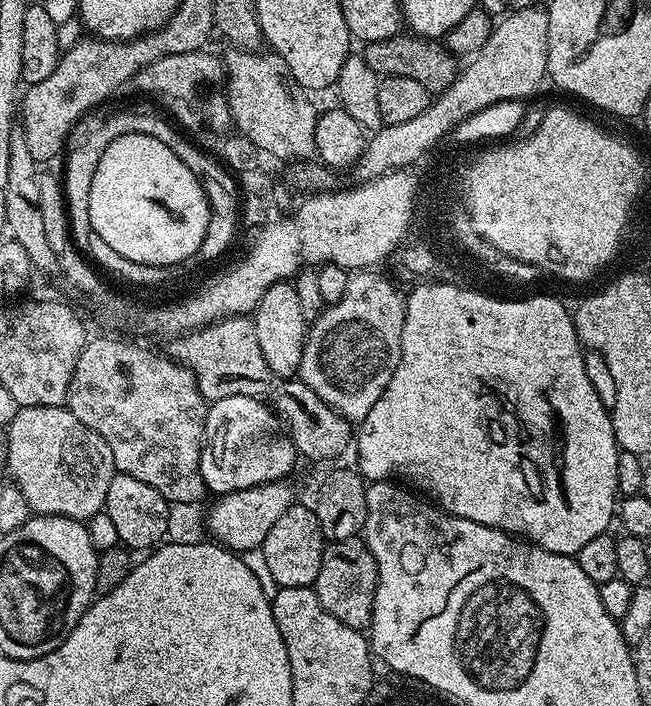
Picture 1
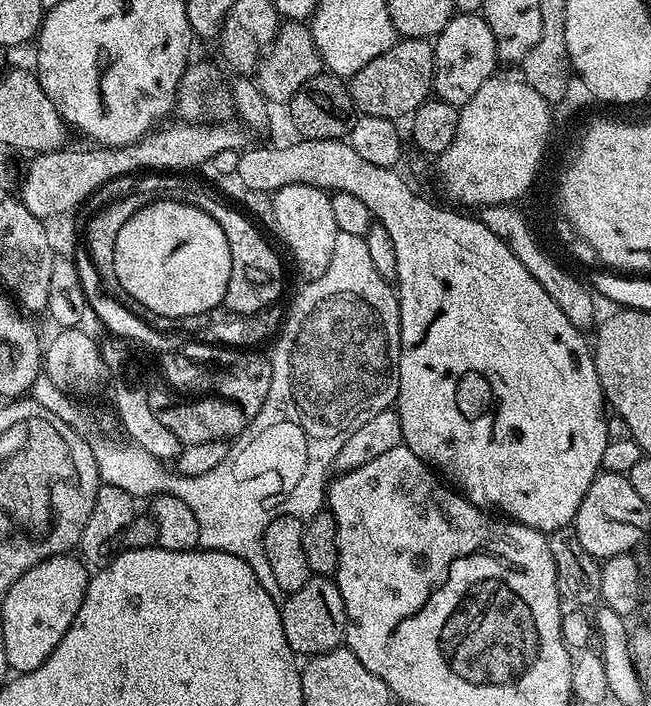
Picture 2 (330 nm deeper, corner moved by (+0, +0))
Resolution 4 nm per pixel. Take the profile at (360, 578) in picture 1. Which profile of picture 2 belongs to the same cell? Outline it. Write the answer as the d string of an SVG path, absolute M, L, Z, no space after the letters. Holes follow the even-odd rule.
M309 575L302 590L287 593L280 609L280 617L286 642L297 657L311 658L326 654L345 643L344 599L333 577Z

